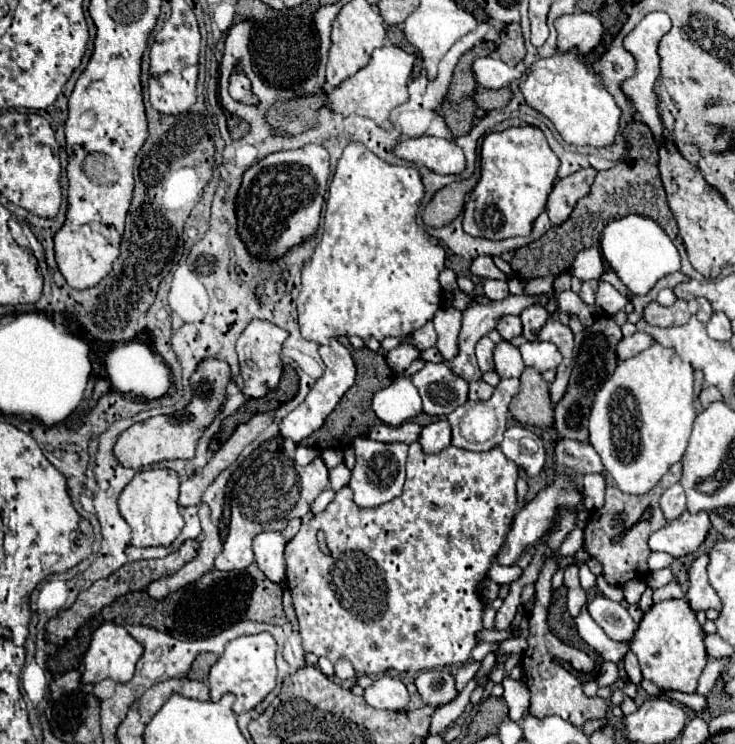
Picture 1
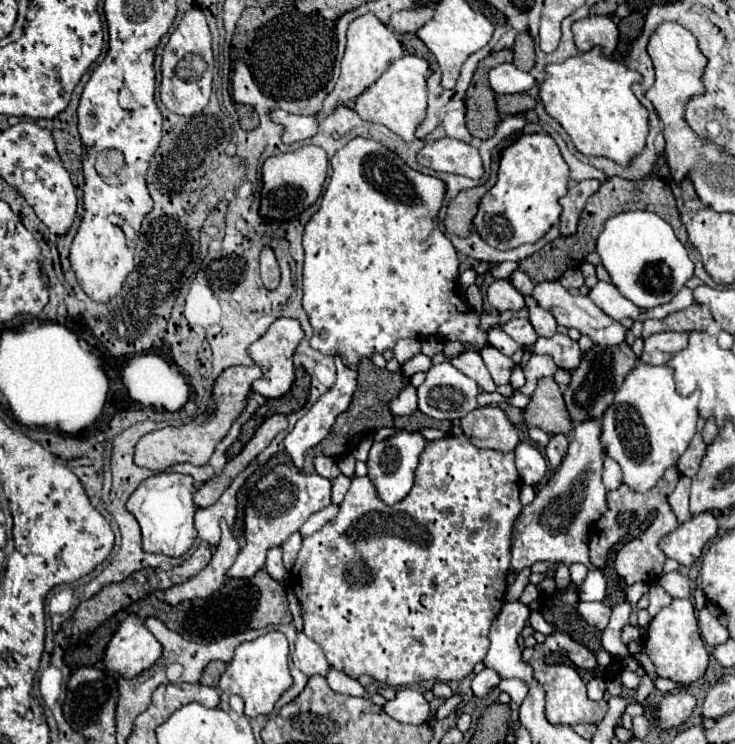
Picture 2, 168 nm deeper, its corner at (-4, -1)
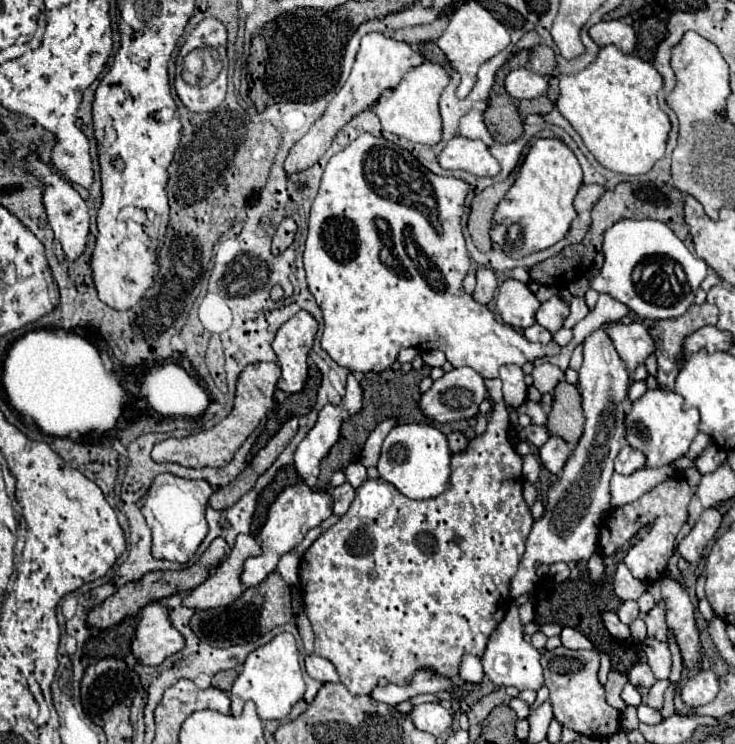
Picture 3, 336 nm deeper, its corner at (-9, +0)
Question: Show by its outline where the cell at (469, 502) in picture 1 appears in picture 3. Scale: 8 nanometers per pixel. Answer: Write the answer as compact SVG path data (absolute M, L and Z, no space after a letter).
M486 378L484 380L488 394L494 402L492 418L488 422L488 428L482 436L476 436L474 440L468 442L466 450L452 454L450 460L450 482L448 488L428 500L410 500L402 496L392 484L384 482L382 478L378 480L364 480L360 488L356 488L356 498L350 506L350 510L340 516L340 520L328 528L302 556L300 562L300 588L302 588L302 602L304 610L312 622L316 642L314 642L314 652L318 656L328 658L340 676L340 682L352 692L352 694L370 694L370 690L378 684L380 678L386 678L392 684L404 686L410 684L414 672L418 670L434 670L436 674L442 674L444 678L456 678L462 658L466 654L482 658L486 652L486 642L490 632L498 626L498 622L504 618L508 604L510 604L510 580L518 570L518 564L524 554L524 540L532 528L532 512L530 506L526 506L526 500L522 496L522 456L516 454L512 444L508 442L508 408L502 398L502 380L500 378Z

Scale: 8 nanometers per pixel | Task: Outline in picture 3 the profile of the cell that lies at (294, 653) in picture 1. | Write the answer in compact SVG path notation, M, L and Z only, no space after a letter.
M308 654L304 658L306 662L306 672L318 680L318 682L338 682L338 674L336 674L336 668L330 660L318 656L318 654Z

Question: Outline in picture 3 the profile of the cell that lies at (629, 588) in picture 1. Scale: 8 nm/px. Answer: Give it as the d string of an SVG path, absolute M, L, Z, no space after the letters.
M620 564L614 576L614 592L616 596L620 596L622 600L638 600L644 592L646 592L646 584L638 578L632 576L632 572L628 570L626 564Z

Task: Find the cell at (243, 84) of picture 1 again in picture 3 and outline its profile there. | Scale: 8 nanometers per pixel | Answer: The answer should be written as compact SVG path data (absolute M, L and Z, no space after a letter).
M378 32L364 34L362 40L360 40L360 50L356 54L356 60L354 60L354 66L352 66L352 72L350 72L348 80L340 88L340 92L334 96L334 100L328 104L326 112L310 126L310 130L304 134L304 138L300 138L290 148L288 158L284 162L284 170L288 174L294 174L294 172L300 172L300 170L312 166L328 150L328 146L332 144L332 138L336 136L336 132L348 120L352 120L352 116L356 116L358 112L372 106L384 90L394 88L412 66L418 66L422 62L424 62L424 56L418 54L406 42L398 42L398 40L394 40L390 36L384 36L384 34L378 34Z

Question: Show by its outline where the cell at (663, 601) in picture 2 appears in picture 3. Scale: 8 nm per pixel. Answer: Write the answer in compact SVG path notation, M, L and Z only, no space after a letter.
M664 598L660 602L656 602L656 606L648 612L646 626L648 626L648 636L650 638L666 640L668 626L666 626L666 602L664 602Z

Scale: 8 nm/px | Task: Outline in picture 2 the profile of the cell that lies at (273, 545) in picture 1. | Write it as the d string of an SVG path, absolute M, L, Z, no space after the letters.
M279 547L269 549L265 569L267 569L267 573L269 573L273 579L277 579L279 583L285 583L285 579L289 577L289 571L283 567L283 561L281 561L281 549L279 549Z

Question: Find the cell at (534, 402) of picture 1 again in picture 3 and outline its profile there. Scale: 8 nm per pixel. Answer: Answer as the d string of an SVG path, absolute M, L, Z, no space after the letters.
M564 380L554 388L554 402L548 414L546 428L550 430L550 434L556 434L562 440L566 440L570 446L578 442L584 428L580 400L582 398L580 398L578 388Z

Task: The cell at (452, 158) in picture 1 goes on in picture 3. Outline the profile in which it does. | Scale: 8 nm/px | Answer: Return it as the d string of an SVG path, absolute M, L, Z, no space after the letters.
M456 136L452 138L438 156L438 164L448 170L466 170L476 176L496 176L500 166L488 152L488 146L480 140Z

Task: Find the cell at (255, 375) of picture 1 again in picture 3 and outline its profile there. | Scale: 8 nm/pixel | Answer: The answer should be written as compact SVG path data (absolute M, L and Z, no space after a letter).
M300 310L296 316L284 322L276 332L272 350L282 368L278 388L284 390L286 394L300 392L308 378L306 356L312 348L316 332L318 332L316 320L304 310Z

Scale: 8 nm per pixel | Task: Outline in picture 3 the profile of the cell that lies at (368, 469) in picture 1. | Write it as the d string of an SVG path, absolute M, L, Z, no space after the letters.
M402 424L390 430L382 444L382 454L378 460L380 478L390 482L400 494L412 500L434 498L442 494L450 478L450 448L446 436L426 424Z

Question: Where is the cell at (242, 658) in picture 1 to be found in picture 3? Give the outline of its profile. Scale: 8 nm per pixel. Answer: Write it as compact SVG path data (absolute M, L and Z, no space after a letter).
M280 632L268 644L264 644L248 654L244 668L238 674L238 678L234 680L232 690L230 690L230 694L232 694L230 712L232 712L232 716L238 716L244 702L252 700L256 704L256 712L262 720L280 720L304 696L304 690L306 690L306 686L302 680L296 640L290 632Z

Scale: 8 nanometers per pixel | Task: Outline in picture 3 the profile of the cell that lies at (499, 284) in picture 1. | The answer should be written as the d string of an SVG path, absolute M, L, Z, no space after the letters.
M508 278L502 282L496 294L496 310L502 320L514 328L528 328L534 320L534 310L540 306L538 298L528 290L526 284Z

